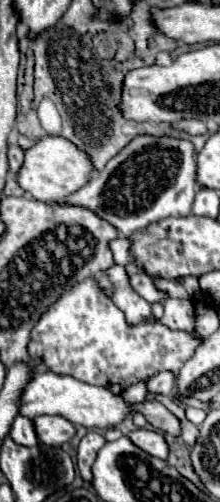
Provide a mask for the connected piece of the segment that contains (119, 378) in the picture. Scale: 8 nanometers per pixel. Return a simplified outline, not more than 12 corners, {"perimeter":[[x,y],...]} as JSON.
{"perimeter":[[95,280],[31,330],[29,354],[115,394],[179,370],[199,340],[127,326]]}

